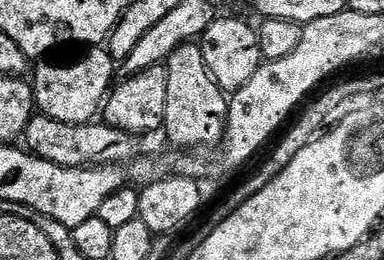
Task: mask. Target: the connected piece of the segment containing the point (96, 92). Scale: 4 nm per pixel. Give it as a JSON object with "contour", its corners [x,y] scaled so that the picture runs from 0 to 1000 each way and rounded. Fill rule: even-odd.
{"contour":[[[250,181],[242,188],[240,200],[232,204],[229,215],[221,219],[221,227],[208,227],[201,235],[201,242],[125,242],[135,235],[115,235],[102,246],[104,258],[94,273],[94,304],[86,300],[81,308],[83,323],[83,354],[94,362],[94,408],[99,415],[102,438],[109,442],[125,442],[130,454],[135,454],[141,465],[161,465],[164,473],[203,473],[203,477],[221,477],[242,469],[263,438],[266,415],[297,331],[297,300],[292,304],[292,285],[299,281],[305,246],[297,238],[289,208],[279,192],[271,196],[260,181]]]}

